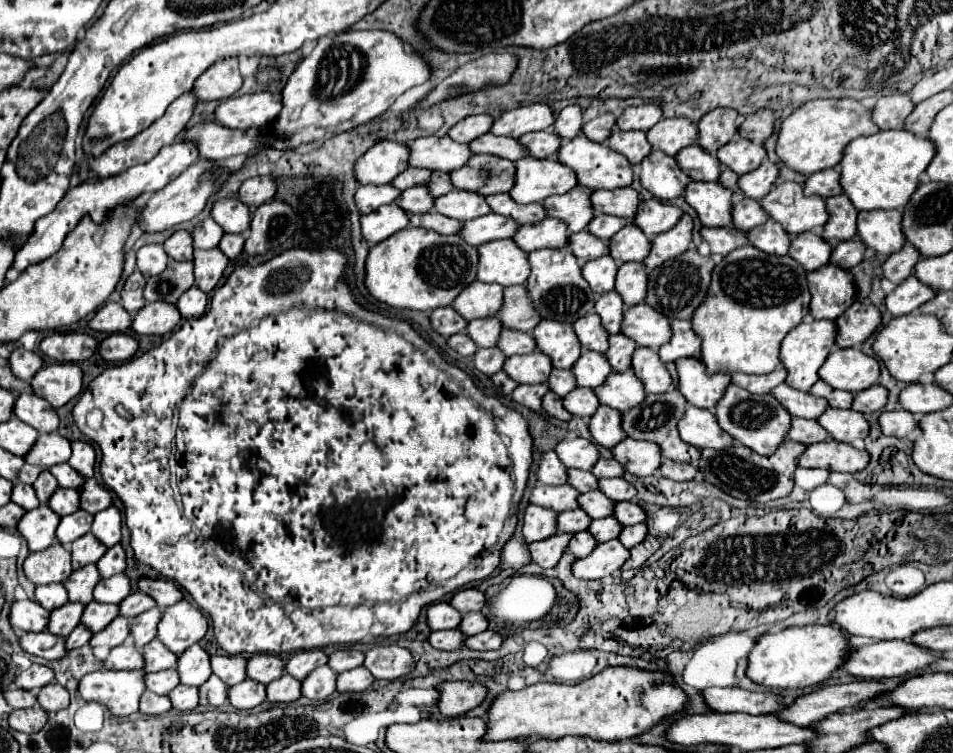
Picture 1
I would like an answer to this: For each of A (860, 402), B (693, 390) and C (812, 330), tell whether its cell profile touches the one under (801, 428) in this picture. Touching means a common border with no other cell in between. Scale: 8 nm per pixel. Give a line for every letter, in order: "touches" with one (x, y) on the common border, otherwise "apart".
A: apart
B: apart
C: apart

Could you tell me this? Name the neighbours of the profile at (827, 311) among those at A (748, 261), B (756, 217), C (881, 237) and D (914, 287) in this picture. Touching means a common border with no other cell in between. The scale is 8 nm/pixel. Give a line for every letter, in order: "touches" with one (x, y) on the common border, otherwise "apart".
A: touches (809, 293)
B: apart
C: apart
D: apart

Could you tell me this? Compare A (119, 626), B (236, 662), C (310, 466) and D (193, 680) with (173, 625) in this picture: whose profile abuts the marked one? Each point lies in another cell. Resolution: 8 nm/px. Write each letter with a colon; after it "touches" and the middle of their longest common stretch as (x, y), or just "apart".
A: apart
B: apart
C: touches (199, 608)
D: touches (186, 648)

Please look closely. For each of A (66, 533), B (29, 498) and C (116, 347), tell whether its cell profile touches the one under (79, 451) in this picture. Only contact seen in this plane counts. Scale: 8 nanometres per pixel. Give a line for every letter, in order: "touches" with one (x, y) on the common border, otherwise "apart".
A: apart
B: apart
C: apart

